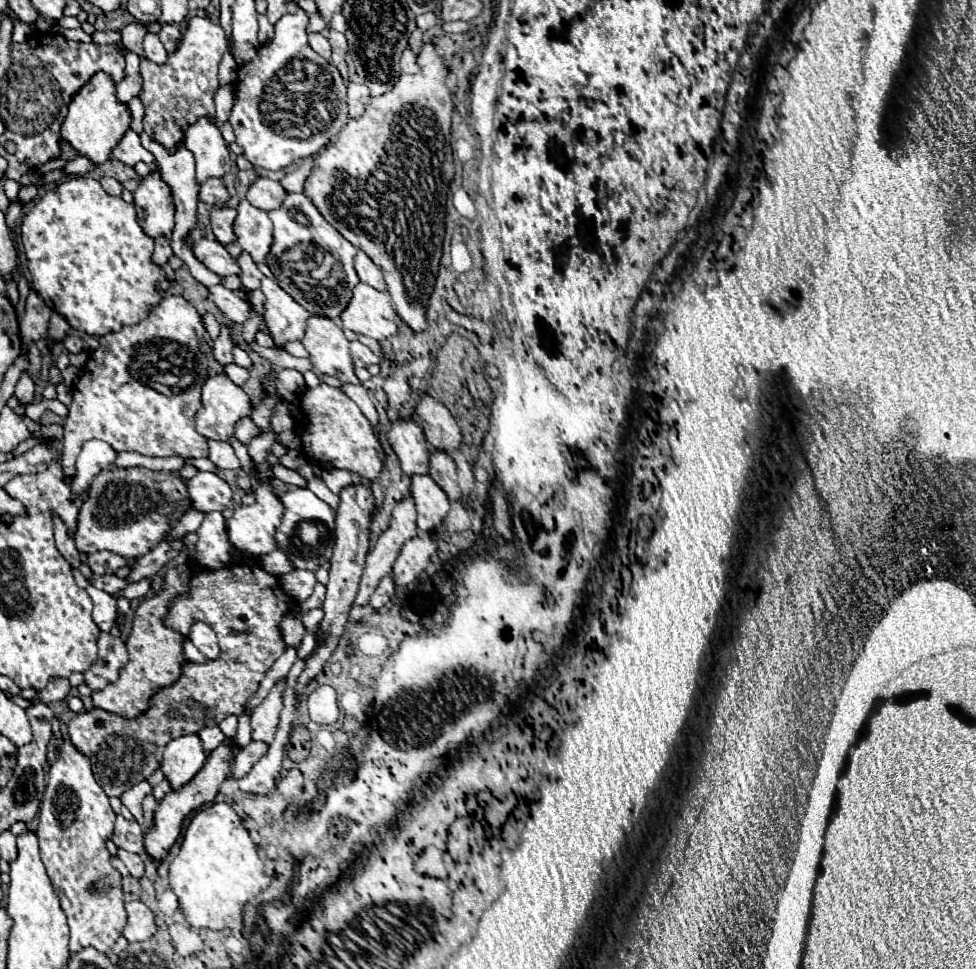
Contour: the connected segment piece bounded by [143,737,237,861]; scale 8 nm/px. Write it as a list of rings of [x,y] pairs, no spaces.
[[[227,737],[217,749],[213,749],[213,751],[209,753],[209,757],[207,757],[203,769],[201,769],[187,785],[183,785],[181,789],[175,789],[175,791],[171,791],[171,793],[167,793],[167,795],[159,801],[159,805],[157,805],[157,809],[155,809],[155,815],[153,815],[153,827],[151,827],[151,829],[145,833],[145,837],[143,837],[145,851],[149,853],[151,859],[155,859],[155,861],[165,859],[167,853],[169,853],[169,849],[171,849],[171,845],[177,841],[177,837],[179,837],[179,833],[181,833],[183,819],[185,819],[191,811],[195,811],[195,809],[199,809],[201,805],[205,805],[205,801],[207,801],[207,803],[213,803],[215,795],[219,793],[221,783],[231,775],[231,765],[233,765],[235,749],[237,749],[235,737]]]

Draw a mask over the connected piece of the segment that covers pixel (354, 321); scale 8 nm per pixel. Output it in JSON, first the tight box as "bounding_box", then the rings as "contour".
{"bounding_box":[341,283,397,341],"contour":[[[365,283],[353,289],[353,297],[341,313],[341,323],[345,329],[357,335],[367,335],[383,341],[397,333],[397,313],[391,307],[391,297]]]}

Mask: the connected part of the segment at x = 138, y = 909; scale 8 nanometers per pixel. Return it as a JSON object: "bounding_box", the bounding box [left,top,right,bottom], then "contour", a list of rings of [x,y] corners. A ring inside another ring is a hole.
{"bounding_box":[123,901,155,941],"contour":[[[141,901],[125,903],[127,925],[123,927],[123,937],[127,941],[145,941],[155,933],[155,921],[151,909]]]}

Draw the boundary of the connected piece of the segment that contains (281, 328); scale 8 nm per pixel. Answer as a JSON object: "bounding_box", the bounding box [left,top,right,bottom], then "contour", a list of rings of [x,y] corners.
{"bounding_box":[261,277,309,347],"contour":[[[263,277],[261,291],[265,293],[265,323],[273,335],[277,347],[283,347],[287,341],[301,339],[305,333],[305,319],[309,319],[309,311],[301,307],[291,295],[287,295],[275,279]]]}

